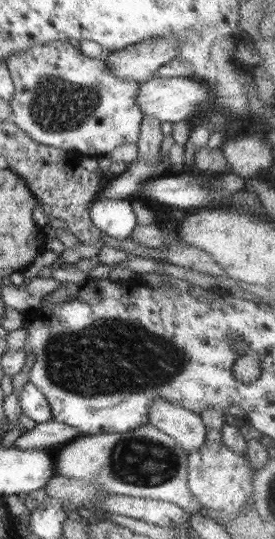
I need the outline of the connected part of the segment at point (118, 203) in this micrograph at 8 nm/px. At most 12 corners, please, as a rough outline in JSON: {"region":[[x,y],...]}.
{"region":[[128,199],[95,200],[88,209],[103,234],[130,238],[138,226]]}

